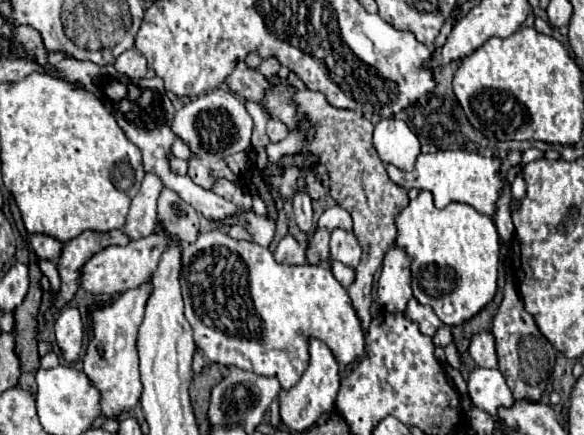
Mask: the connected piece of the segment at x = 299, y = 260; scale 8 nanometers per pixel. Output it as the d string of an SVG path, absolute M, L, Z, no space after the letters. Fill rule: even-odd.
M287 235L279 241L275 249L275 261L287 263L287 265L303 265L307 261L305 249L299 245L299 241L293 235Z

